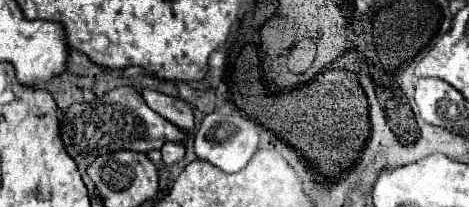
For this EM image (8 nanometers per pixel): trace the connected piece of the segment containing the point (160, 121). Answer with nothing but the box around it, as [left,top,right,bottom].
[47,49,189,181]

